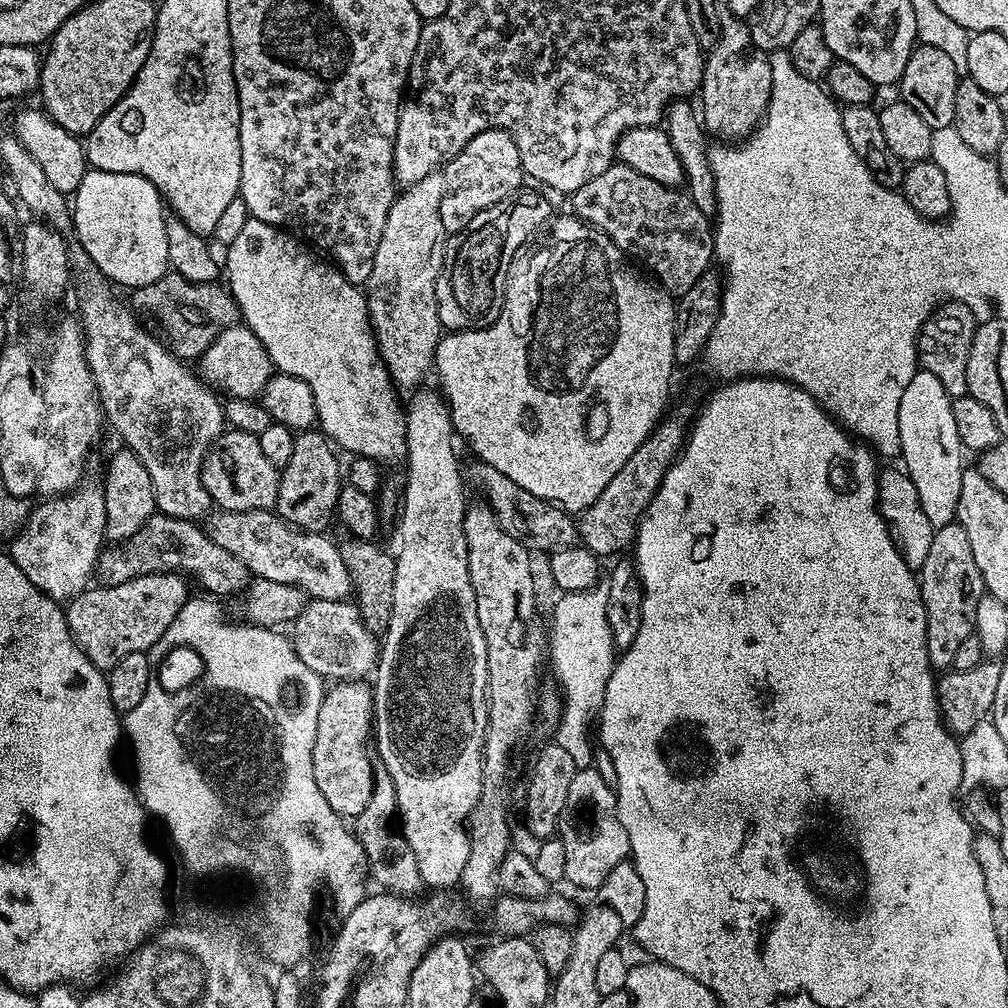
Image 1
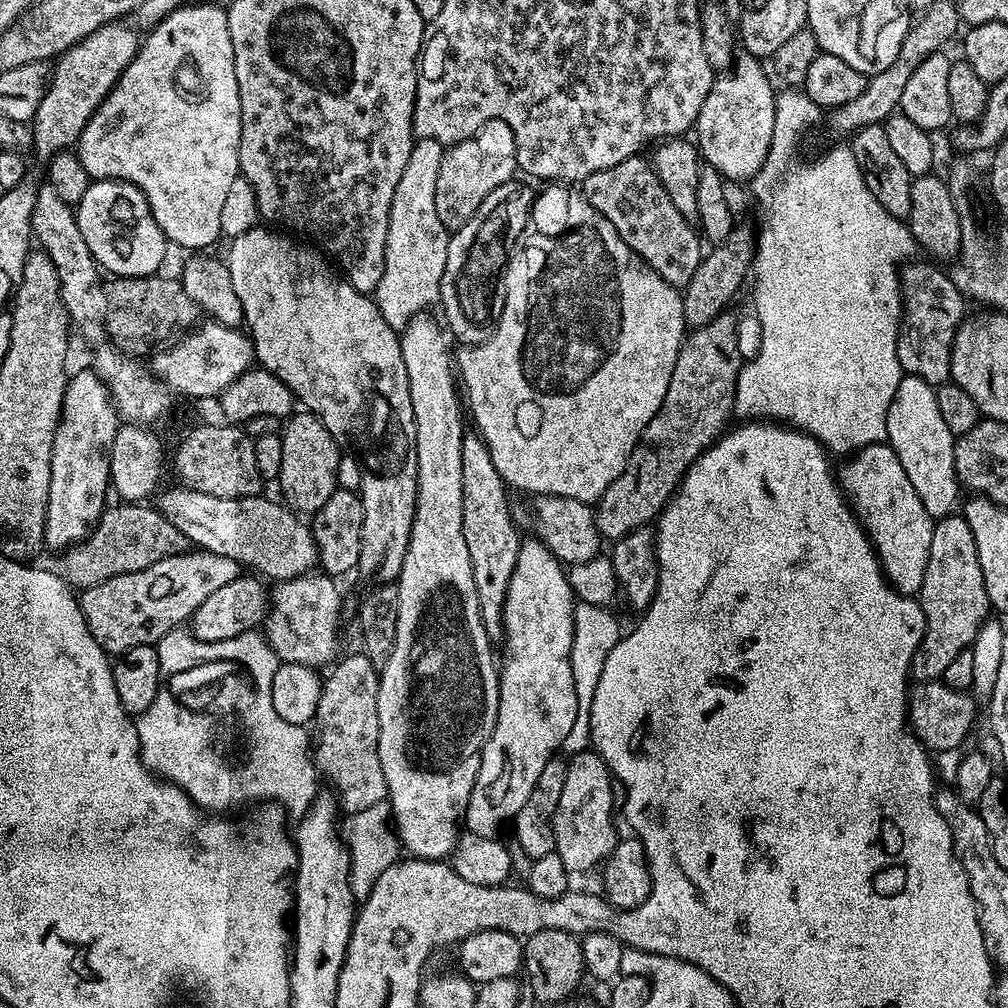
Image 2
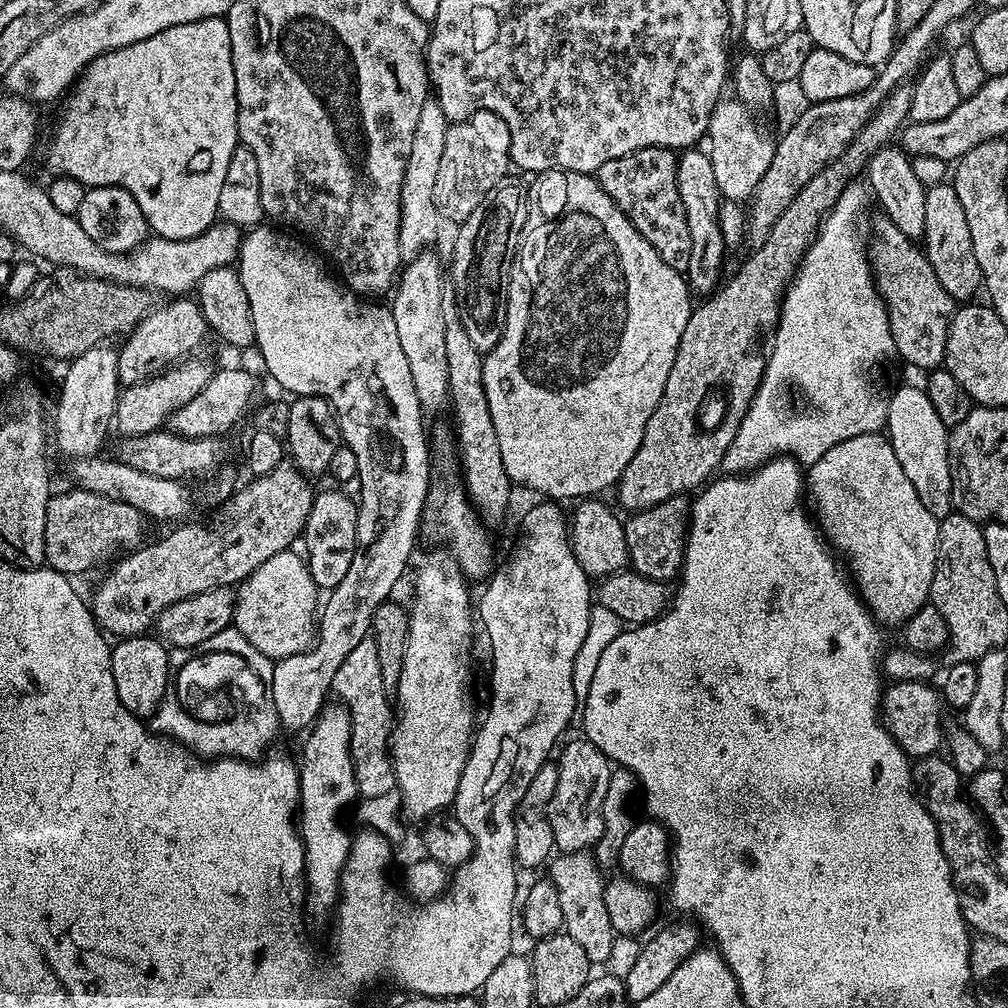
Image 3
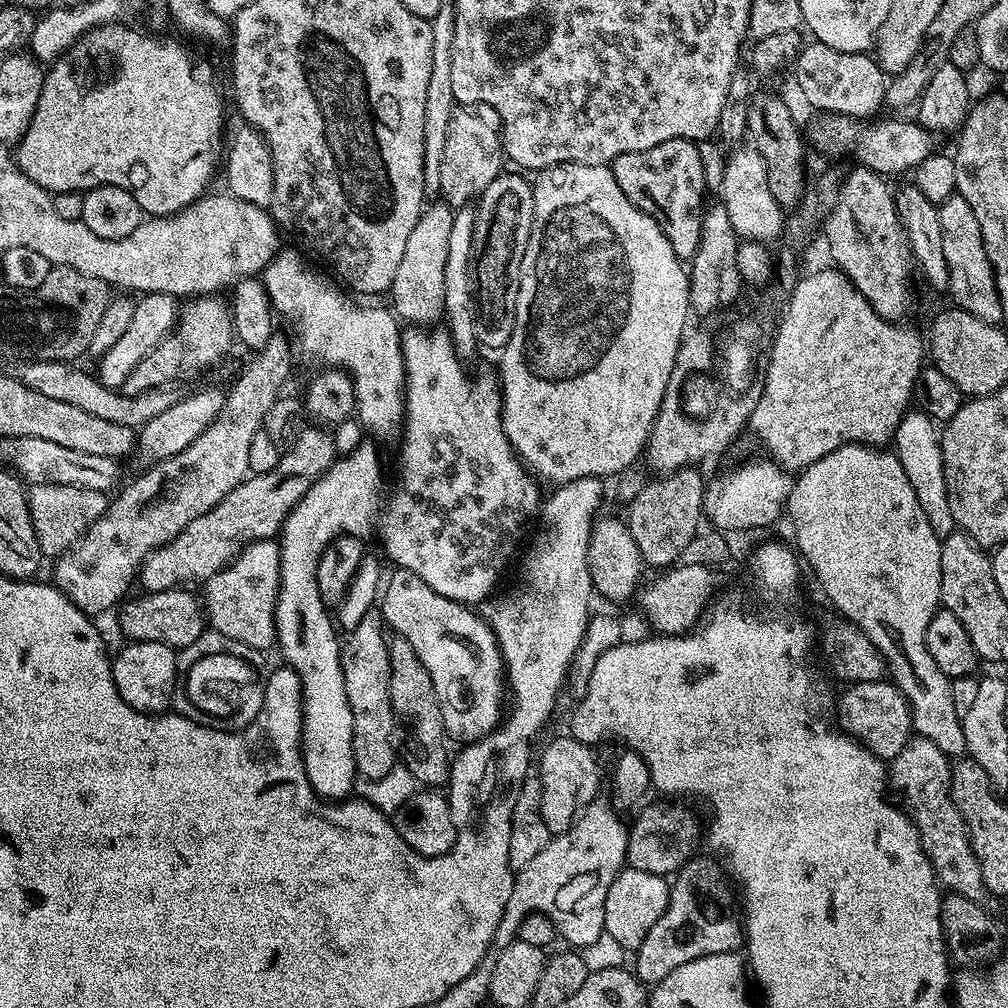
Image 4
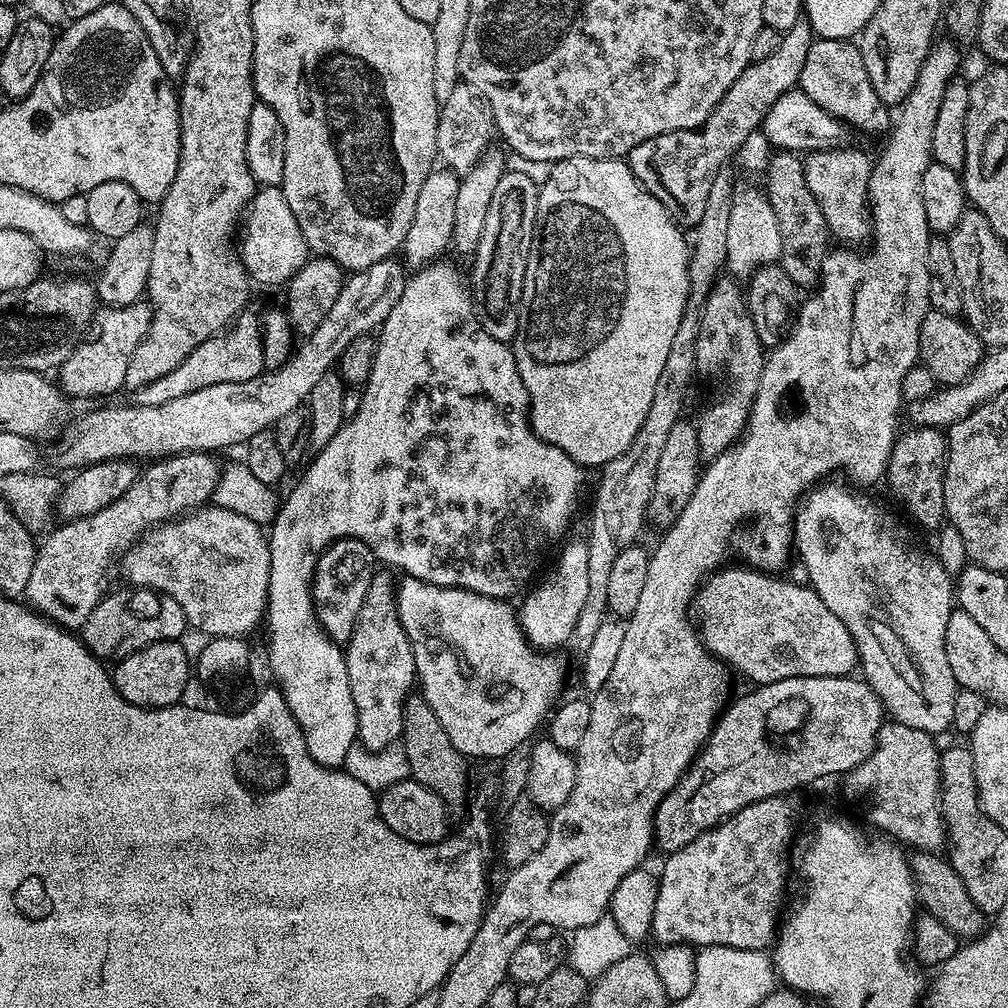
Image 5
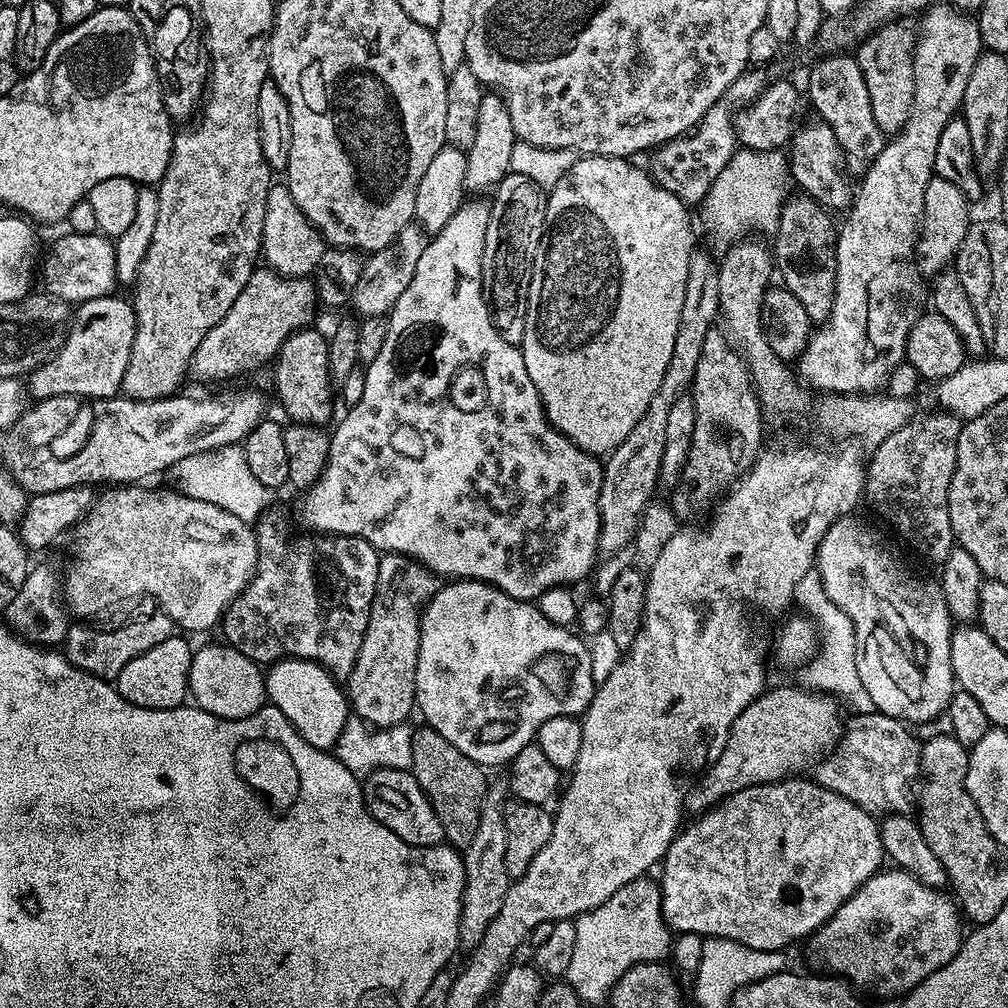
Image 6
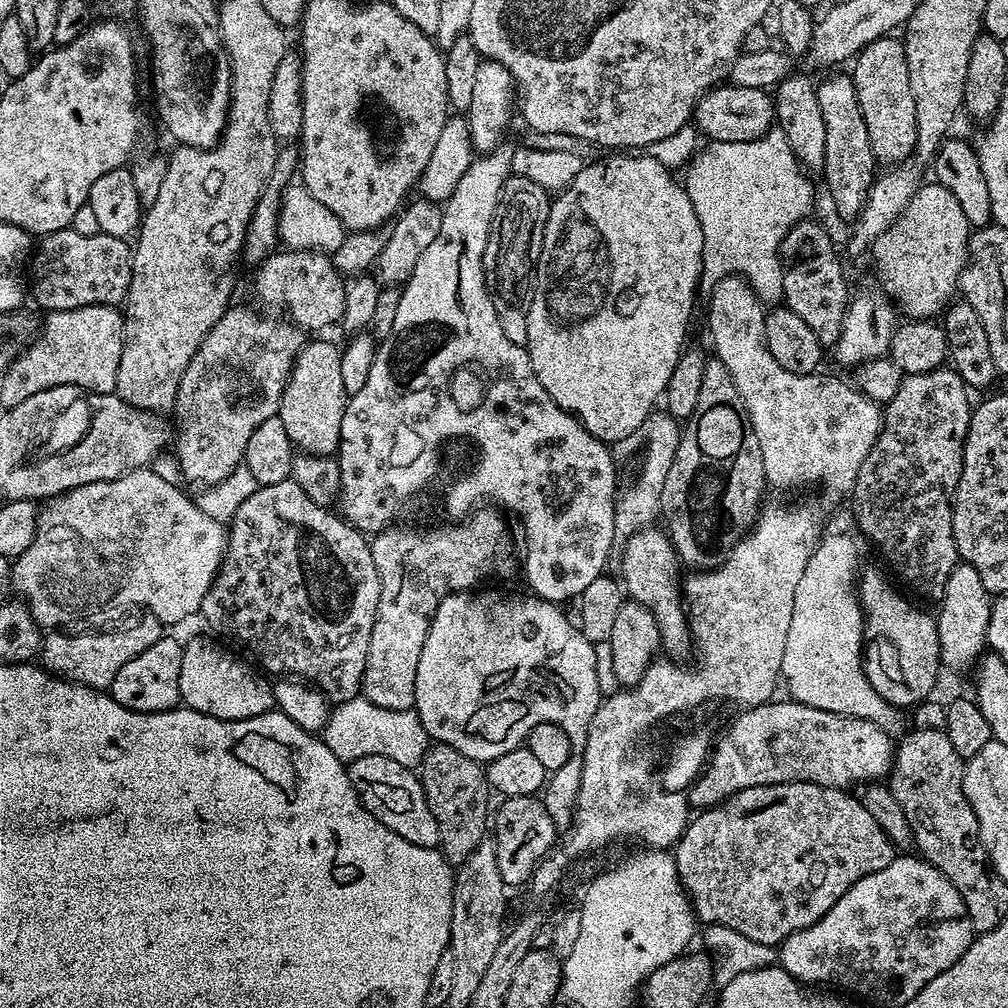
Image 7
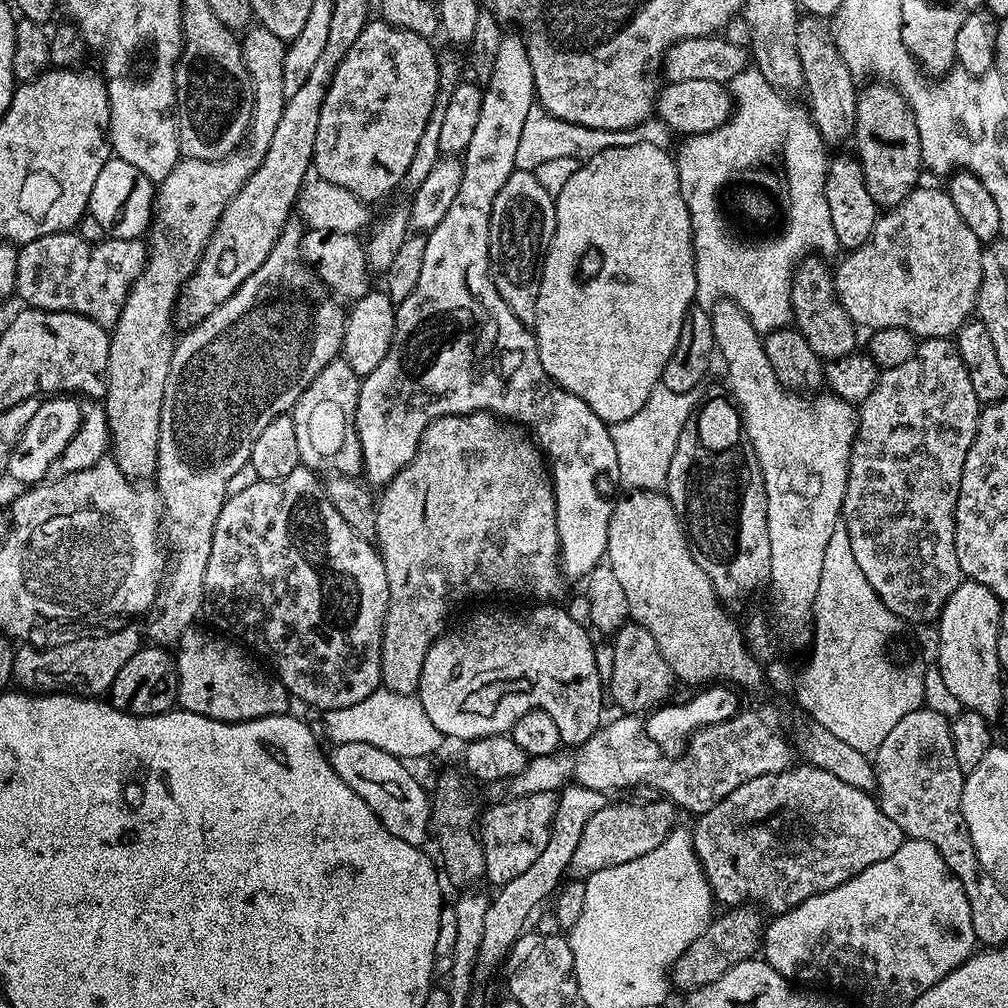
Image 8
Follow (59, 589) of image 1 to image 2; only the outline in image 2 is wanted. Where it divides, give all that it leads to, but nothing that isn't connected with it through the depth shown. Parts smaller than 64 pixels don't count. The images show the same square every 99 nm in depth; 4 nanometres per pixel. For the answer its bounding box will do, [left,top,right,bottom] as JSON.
[43,370,121,550]

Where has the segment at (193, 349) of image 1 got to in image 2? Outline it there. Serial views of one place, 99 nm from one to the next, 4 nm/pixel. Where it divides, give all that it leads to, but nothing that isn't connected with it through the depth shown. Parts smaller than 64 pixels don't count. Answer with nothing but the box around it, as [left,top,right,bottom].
[103,275,201,357]

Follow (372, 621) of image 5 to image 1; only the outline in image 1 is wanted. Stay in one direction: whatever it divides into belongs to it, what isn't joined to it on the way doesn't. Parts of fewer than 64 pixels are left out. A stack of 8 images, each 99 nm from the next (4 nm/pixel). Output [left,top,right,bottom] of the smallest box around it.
[310,680,374,818]

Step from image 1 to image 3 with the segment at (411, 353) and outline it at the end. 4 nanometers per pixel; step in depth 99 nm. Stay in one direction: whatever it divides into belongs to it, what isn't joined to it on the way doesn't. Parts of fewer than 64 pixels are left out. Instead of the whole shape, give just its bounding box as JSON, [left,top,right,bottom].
[398,98,449,262]

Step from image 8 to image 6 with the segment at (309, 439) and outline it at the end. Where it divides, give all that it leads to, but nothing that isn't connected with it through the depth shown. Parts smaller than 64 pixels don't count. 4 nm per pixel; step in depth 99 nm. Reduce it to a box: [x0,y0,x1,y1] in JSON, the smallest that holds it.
[275,327,334,426]

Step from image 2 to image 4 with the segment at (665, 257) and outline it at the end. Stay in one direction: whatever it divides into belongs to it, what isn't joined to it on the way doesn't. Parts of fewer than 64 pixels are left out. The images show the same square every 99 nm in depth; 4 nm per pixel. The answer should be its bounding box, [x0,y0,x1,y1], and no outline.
[610,138,706,262]

